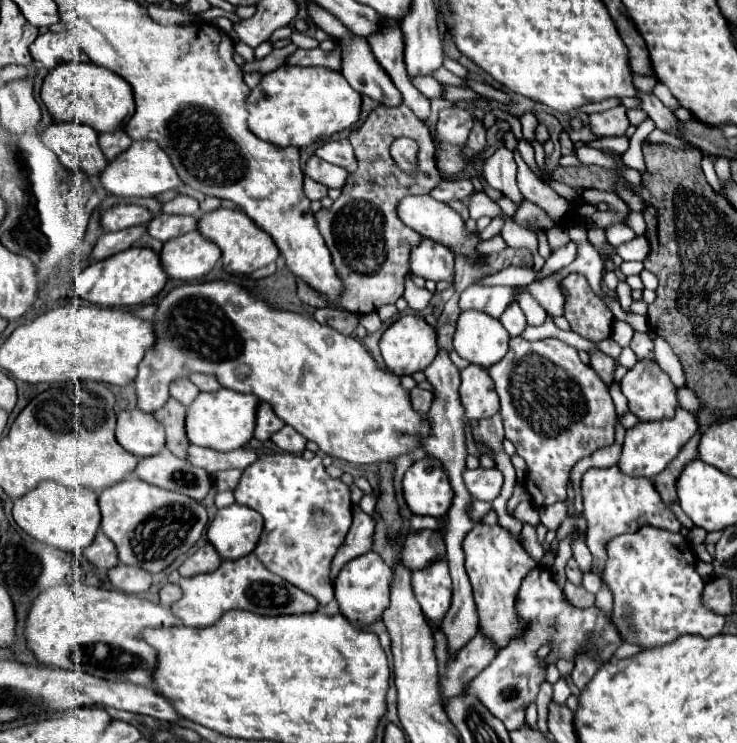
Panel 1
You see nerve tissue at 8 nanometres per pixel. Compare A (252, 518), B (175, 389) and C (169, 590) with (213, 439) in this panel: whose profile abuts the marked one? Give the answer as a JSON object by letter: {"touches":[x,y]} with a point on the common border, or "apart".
{"A":"apart","B":{"touches":[193,400]},"C":"apart"}

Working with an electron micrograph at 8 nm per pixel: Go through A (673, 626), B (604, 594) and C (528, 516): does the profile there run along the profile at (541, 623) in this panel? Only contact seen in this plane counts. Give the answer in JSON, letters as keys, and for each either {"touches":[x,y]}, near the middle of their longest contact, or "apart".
{"A":{"touches":[616,628]},"B":{"touches":[602,609]},"C":"apart"}

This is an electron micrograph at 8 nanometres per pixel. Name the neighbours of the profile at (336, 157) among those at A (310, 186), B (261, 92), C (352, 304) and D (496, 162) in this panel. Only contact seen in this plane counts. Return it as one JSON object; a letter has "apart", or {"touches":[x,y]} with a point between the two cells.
{"A":"apart","B":{"touches":[326,139]},"C":{"touches":[353,153]},"D":"apart"}

